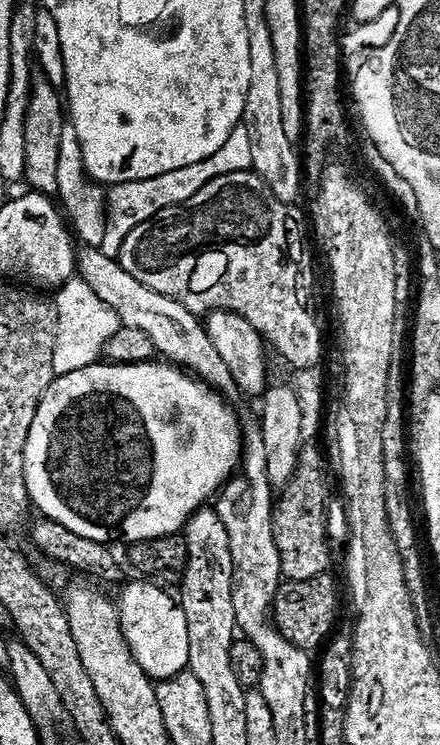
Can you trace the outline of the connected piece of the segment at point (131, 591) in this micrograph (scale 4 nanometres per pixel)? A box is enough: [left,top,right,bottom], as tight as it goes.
[118,582,190,682]

